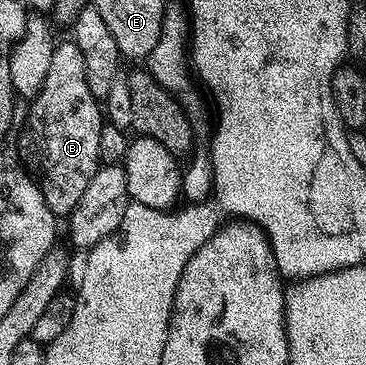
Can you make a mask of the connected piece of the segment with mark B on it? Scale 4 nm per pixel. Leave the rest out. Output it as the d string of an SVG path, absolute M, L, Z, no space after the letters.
M74 42L56 43L45 86L30 101L27 120L18 133L17 151L18 159L41 190L45 206L55 217L70 217L77 202L81 202L81 194L85 194L85 186L89 186L93 174L101 167L99 143L104 123L104 109L85 78L81 50Z

